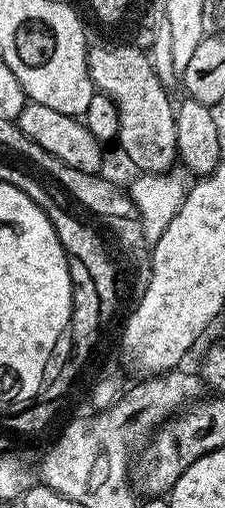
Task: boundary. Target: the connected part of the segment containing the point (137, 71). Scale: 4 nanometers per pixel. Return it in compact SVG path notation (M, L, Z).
M135 44L129 45L96 45L88 50L88 70L92 76L92 84L116 104L118 111L118 146L128 156L132 165L140 168L141 174L159 173L167 170L168 165L177 160L176 151L176 111L174 101L168 98L169 92L159 82L158 75L152 66L152 58L145 50L139 49Z

